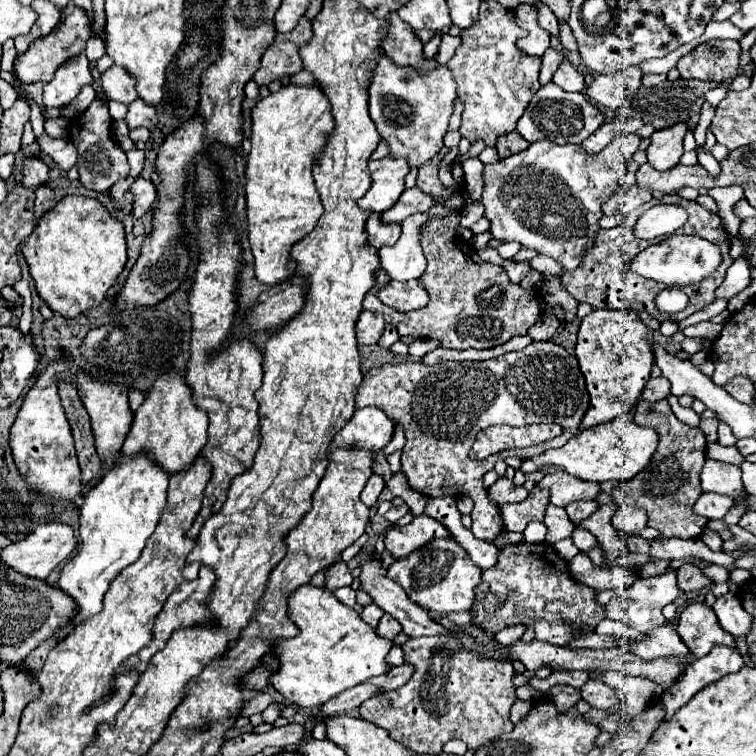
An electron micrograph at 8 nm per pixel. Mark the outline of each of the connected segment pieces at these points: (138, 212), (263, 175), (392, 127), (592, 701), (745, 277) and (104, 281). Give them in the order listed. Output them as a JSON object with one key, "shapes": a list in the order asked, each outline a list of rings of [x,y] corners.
{"shapes":[[[[139,177],[131,185],[131,193],[135,195],[135,203],[133,203],[131,213],[139,219],[139,217],[143,217],[153,207],[153,203],[157,199],[157,191],[155,191],[155,185],[151,181]]],[[[319,83],[313,85],[281,85],[279,91],[269,93],[259,99],[251,109],[251,151],[245,165],[245,201],[247,201],[247,231],[249,245],[255,257],[255,277],[265,285],[275,285],[293,273],[293,263],[289,261],[291,247],[309,235],[323,207],[319,203],[319,193],[313,181],[313,165],[321,157],[321,151],[327,143],[327,135],[333,131],[335,119],[331,115],[331,103]]],[[[381,53],[371,87],[371,119],[391,147],[391,157],[407,157],[411,167],[419,167],[435,157],[443,147],[453,101],[457,99],[457,83],[447,65],[437,65],[431,71],[417,71],[413,67],[397,67],[387,55]]],[[[589,679],[583,687],[581,687],[581,697],[583,701],[587,701],[593,709],[609,709],[611,705],[615,705],[621,695],[611,689],[609,685],[605,685],[601,679]]],[[[739,257],[733,261],[733,265],[727,269],[727,275],[725,275],[725,281],[721,283],[719,291],[717,293],[717,299],[731,299],[735,297],[737,293],[741,293],[745,287],[749,287],[749,263]]],[[[75,195],[57,201],[57,205],[37,221],[33,233],[23,241],[21,253],[29,265],[39,297],[51,311],[63,317],[77,317],[99,305],[127,261],[123,225],[115,221],[97,199]]]]}

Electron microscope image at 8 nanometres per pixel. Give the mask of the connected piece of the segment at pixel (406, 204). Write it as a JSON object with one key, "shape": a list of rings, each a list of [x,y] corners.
{"shape":[[[419,187],[405,189],[403,195],[399,197],[399,201],[391,209],[383,211],[381,219],[383,219],[383,223],[401,223],[405,217],[409,217],[413,213],[427,211],[431,207],[431,203],[433,203],[431,195],[423,193]]]}

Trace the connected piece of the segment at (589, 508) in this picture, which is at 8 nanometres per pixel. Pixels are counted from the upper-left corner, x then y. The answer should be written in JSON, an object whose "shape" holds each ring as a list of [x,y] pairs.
{"shape":[[[575,501],[575,503],[567,505],[565,511],[567,511],[569,519],[571,519],[575,525],[579,525],[579,523],[581,523],[583,519],[587,519],[597,507],[599,507],[599,505],[597,505],[595,501]]]}

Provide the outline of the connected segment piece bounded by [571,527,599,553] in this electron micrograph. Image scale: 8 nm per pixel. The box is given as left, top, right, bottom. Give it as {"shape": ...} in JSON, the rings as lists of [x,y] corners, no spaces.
{"shape":[[[577,527],[575,531],[573,531],[573,535],[571,535],[571,539],[575,541],[575,545],[581,549],[581,551],[589,551],[591,547],[595,547],[595,545],[599,545],[599,541],[587,531],[587,529],[583,529],[583,527]]]}

